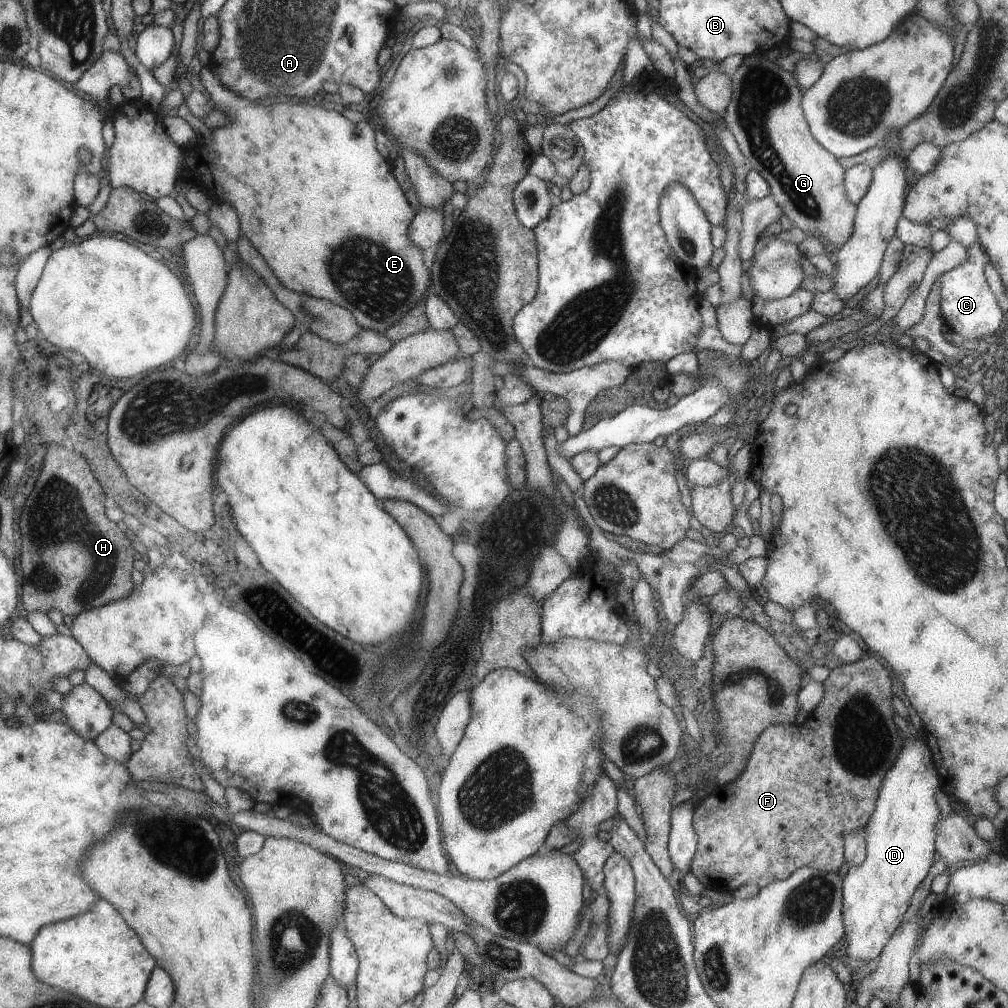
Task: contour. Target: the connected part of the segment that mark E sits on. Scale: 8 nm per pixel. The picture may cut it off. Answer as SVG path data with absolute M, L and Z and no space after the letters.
M208 64L200 68L198 77L203 88L209 94L209 98L213 102L212 105L215 109L217 108L217 110L229 115L231 122L225 127L211 129L211 139L200 138L200 141L195 142L191 148L179 150L177 144L167 138L167 134L163 132L163 128L161 128L159 122L155 124L153 130L149 130L149 113L151 110L140 99L129 101L128 103L123 102L121 108L119 108L119 112L117 112L119 115L113 121L116 137L114 145L109 150L110 164L106 180L112 188L129 187L139 191L151 200L171 196L173 184L176 183L175 180L177 180L177 174L179 174L179 164L184 164L181 167L184 174L182 180L186 180L191 185L201 187L206 194L209 194L210 198L213 198L213 202L221 200L221 202L227 202L227 204L231 204L235 208L235 212L239 214L241 232L255 246L255 250L265 258L264 261L267 263L267 266L285 288L318 299L329 300L329 302L333 302L333 304L349 310L361 329L383 333L386 328L401 320L414 306L425 302L426 298L430 295L430 269L426 265L422 250L408 239L409 222L412 221L411 218L414 218L413 208L407 204L407 200L405 200L405 196L403 196L397 180L393 178L391 166L375 150L373 130L369 128L366 119L354 124L353 122L349 122L349 120L345 120L337 112L327 112L323 108L313 108L309 104L271 104L271 106L259 106L259 102L253 102L253 100L249 102L247 99L239 98L234 91L224 87L211 72Z

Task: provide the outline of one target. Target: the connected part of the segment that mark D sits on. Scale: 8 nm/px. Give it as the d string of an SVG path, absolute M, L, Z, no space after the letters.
M923 734L921 738L907 738L893 766L882 778L874 812L866 822L864 861L854 869L849 868L842 880L846 953L856 964L867 964L878 956L902 922L913 891L935 860L933 840L939 816L939 808L935 804L937 788L937 768Z

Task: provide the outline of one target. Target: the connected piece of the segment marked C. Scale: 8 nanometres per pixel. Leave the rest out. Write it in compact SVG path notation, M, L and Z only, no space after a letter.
M978 238L966 248L966 255L965 262L954 269L942 272L936 278L939 281L939 316L944 324L964 339L989 337L995 334L1003 318L1003 312L997 306L995 296L989 290L983 276L983 266L990 262L990 258Z

